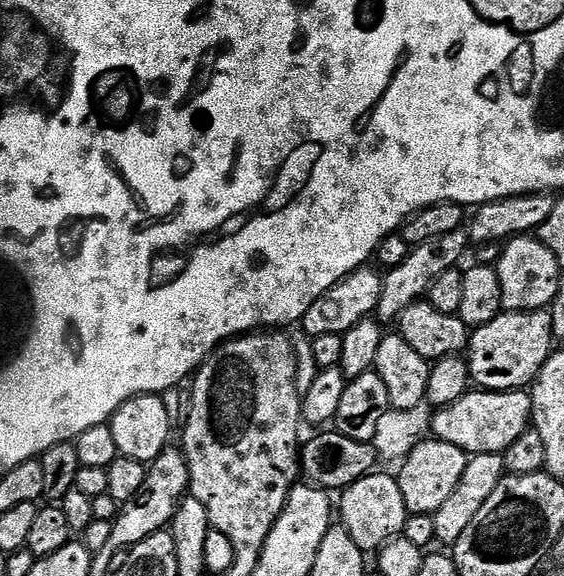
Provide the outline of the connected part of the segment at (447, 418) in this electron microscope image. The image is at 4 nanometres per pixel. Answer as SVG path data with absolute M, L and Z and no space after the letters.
M471 390L463 399L452 405L435 410L433 438L443 439L446 443L456 445L467 456L492 453L501 455L528 430L532 423L530 397L525 390L517 391L483 391Z

